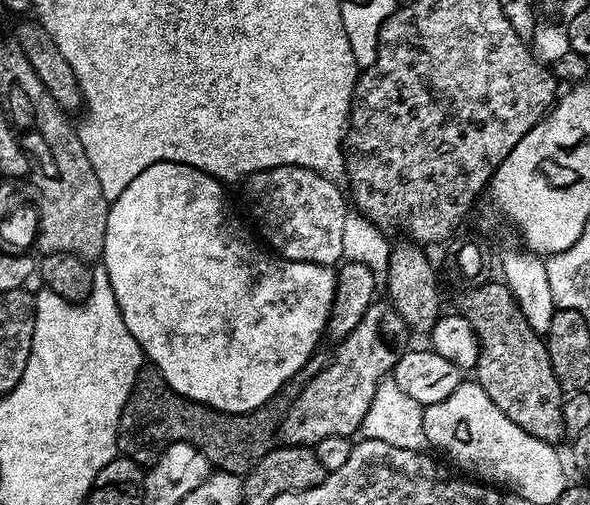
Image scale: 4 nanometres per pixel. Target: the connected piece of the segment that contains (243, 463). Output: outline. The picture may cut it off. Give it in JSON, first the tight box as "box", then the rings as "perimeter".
{"box":[116,356,325,476],"perimeter":[[[320,356],[306,360],[306,364],[292,377],[292,381],[287,382],[265,406],[245,414],[222,412],[201,402],[192,402],[171,390],[155,368],[145,369],[137,377],[122,408],[116,433],[117,451],[125,458],[132,458],[141,464],[151,464],[170,444],[185,442],[206,455],[217,471],[243,476],[273,449],[284,413],[292,407],[292,402],[304,389],[305,381],[324,369],[325,365],[325,359],[320,359]]]}

